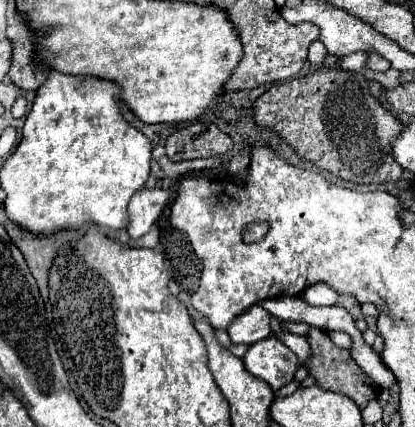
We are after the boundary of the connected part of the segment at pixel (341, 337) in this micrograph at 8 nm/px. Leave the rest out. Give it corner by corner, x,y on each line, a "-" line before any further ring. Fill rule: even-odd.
332,330
332,332
328,332
328,336
330,336
330,340
332,340
336,346
346,348
346,350
350,350
350,348
352,348
350,336
348,336
346,332
336,332
336,330

